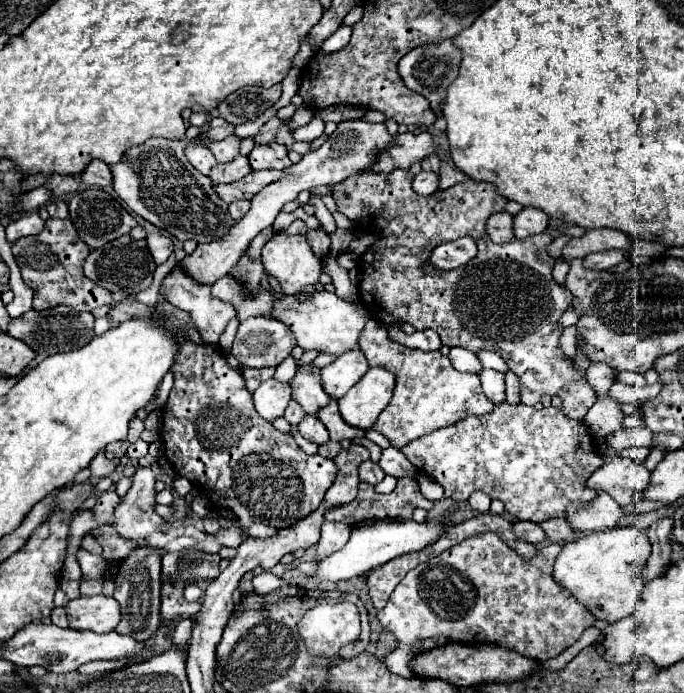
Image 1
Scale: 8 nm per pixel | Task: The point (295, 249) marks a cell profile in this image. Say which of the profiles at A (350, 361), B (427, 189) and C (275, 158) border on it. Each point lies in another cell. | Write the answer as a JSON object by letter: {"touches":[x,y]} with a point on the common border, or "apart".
{"A":"apart","B":"apart","C":"apart"}

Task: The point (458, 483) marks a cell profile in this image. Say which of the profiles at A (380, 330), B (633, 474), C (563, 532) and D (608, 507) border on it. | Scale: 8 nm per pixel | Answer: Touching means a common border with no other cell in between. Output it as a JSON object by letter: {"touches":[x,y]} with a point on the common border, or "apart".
{"A":{"touches":[447,425]},"B":{"touches":[590,475]},"C":{"touches":[552,518]},"D":{"touches":[580,504]}}

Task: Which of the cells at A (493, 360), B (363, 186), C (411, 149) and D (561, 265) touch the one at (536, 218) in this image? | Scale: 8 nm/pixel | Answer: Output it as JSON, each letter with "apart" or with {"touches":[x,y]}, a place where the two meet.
{"A":"apart","B":{"touches":[530,235]},"C":"apart","D":"apart"}

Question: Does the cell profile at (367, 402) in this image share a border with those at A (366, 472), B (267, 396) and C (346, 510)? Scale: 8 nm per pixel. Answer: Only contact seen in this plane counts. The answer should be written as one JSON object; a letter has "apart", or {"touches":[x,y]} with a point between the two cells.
{"A":"apart","B":"apart","C":"apart"}

